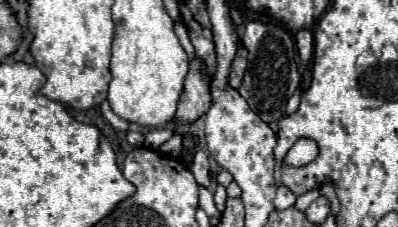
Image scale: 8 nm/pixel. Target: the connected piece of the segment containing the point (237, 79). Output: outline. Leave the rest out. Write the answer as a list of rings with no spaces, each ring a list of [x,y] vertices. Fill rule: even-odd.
[[[241,45],[237,51],[237,57],[233,61],[233,69],[231,69],[231,85],[239,87],[241,85],[241,77],[245,73],[245,65],[247,65],[247,57],[245,57],[245,47]]]

